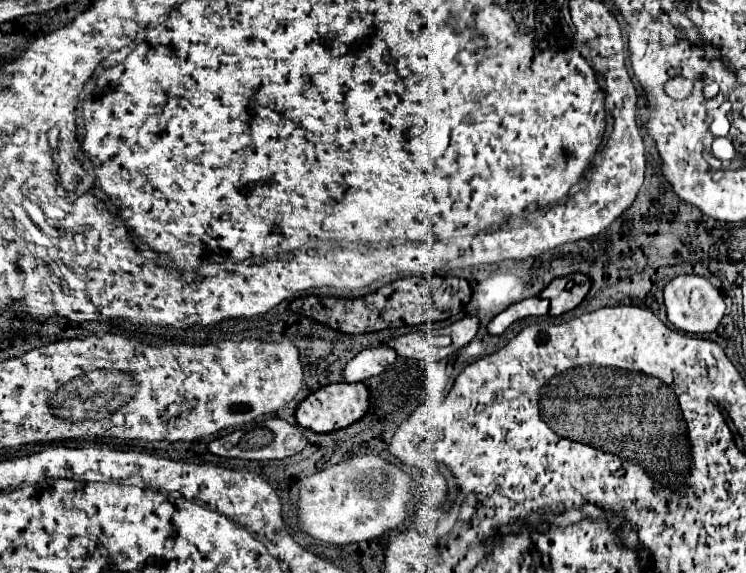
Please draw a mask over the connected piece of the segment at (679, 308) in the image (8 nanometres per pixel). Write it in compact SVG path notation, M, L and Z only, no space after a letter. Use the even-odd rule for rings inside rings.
M680 275L680 277L672 279L664 287L664 305L668 311L668 321L676 329L680 329L684 333L694 333L698 337L716 331L716 327L720 325L724 311L726 311L720 291L716 291L716 287L712 287L704 277L698 277L698 275Z

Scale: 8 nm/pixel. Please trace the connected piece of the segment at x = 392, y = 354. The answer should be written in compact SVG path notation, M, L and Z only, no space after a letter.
M386 345L364 349L354 359L348 361L348 365L344 369L344 381L348 381L348 383L366 381L368 377L382 373L388 365L392 365L396 361L396 357L398 357L396 351Z

